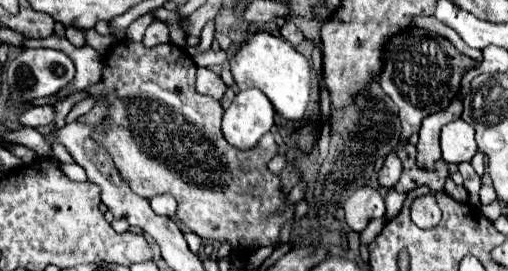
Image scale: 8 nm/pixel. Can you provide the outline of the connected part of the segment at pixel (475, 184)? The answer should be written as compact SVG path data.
M470 162L458 165L458 171L464 178L463 186L470 194L477 194L481 188L481 177L475 172Z

